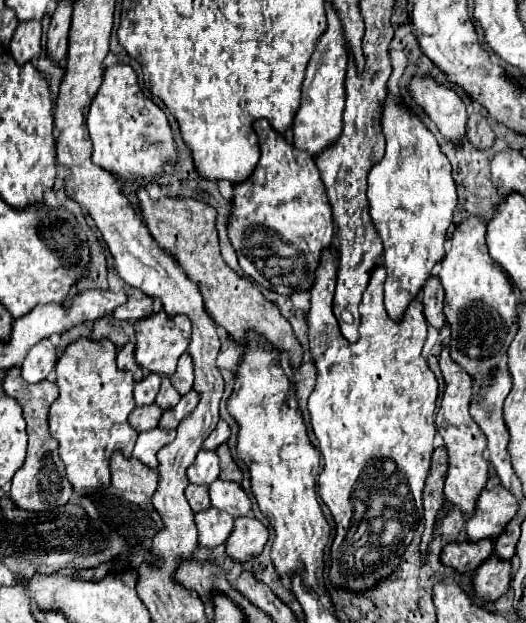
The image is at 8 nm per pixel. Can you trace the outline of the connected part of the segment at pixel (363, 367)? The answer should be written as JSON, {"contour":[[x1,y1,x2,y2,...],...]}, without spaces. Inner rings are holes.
{"contour":[[325,250,321,258,321,266,315,272,315,286,311,288,311,310,307,316,309,322,309,346,311,356,317,366,317,386,309,398,311,426,319,442,319,452,323,456,323,470,319,474,319,494,321,500,331,510,335,520,335,550,347,542,347,530,351,530,351,522,355,522,355,486,359,486,359,474,367,474,375,462,383,462,383,458,391,458,395,462,395,470,403,474,403,482,407,482,407,490,411,490,411,502,415,502,415,510,423,506,423,486,431,468,431,454,435,450,435,400,437,400,437,380,429,370,425,358,421,356,421,348,427,338,427,320,423,316,423,304,413,300,409,310,405,312,401,322,393,322,383,306,383,282,385,268,379,264,371,272,369,286,363,294,363,302,359,306,361,312,361,330,357,344,347,342,339,334,337,320,333,316,333,290,335,290,335,270,337,270,335,250],[319,336,327,336,327,344,323,346]]}

